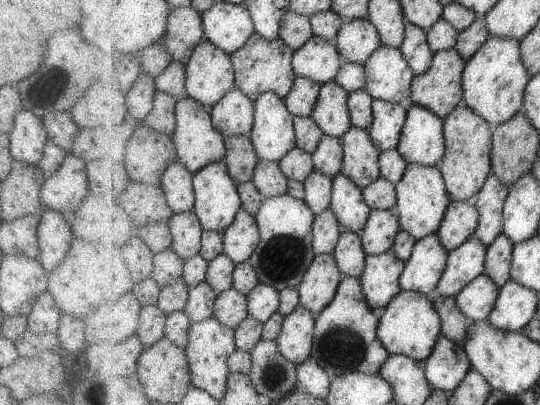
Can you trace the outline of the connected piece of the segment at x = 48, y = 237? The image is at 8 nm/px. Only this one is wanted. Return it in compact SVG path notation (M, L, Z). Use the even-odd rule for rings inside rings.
M50 209L40 213L36 225L39 251L35 259L47 273L65 257L73 238L68 218Z

